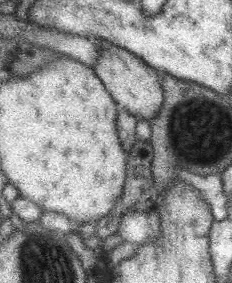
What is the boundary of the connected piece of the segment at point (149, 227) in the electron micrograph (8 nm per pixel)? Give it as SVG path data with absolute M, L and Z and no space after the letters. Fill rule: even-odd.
M128 209L120 217L116 233L126 242L144 245L154 241L158 231L160 231L160 218L154 210L144 212Z

